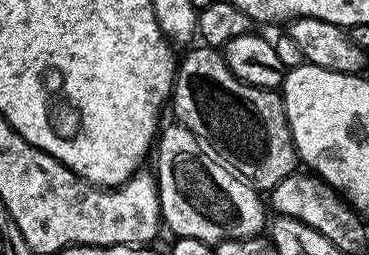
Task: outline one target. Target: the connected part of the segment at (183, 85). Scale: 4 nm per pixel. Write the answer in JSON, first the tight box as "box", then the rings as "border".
{"box":[169,44,300,192],"border":[[[205,44],[190,49],[194,48],[187,52],[183,62],[181,59],[177,63],[174,71],[174,88],[169,100],[169,105],[174,106],[173,117],[209,143],[239,178],[259,192],[268,192],[300,166],[281,93],[240,81],[228,68],[221,49]]]}

